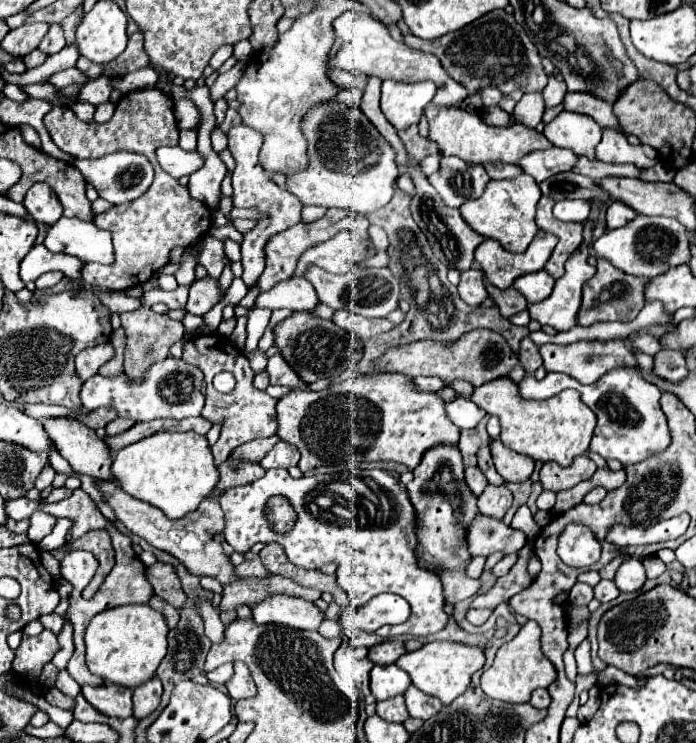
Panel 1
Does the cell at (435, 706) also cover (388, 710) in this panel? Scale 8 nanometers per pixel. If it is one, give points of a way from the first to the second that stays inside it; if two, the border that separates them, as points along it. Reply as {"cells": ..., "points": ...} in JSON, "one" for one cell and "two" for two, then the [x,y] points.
{"cells":"two","points":[[404,695],[405,703],[411,717]]}

